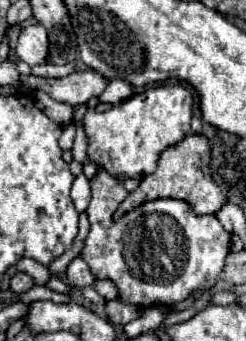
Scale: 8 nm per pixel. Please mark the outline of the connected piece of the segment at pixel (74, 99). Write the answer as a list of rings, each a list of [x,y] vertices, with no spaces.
[[[94,69],[76,71],[64,79],[40,79],[40,77],[24,77],[34,89],[46,91],[56,101],[68,103],[72,107],[88,103],[92,97],[102,95],[106,85],[110,83],[102,73]]]

